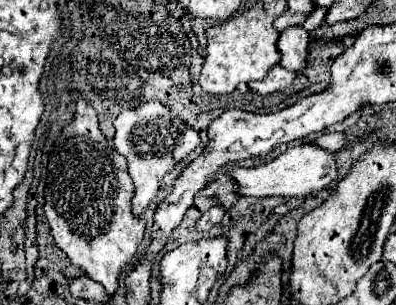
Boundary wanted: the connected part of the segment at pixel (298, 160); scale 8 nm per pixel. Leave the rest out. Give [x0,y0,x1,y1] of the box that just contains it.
[228,145,338,197]

